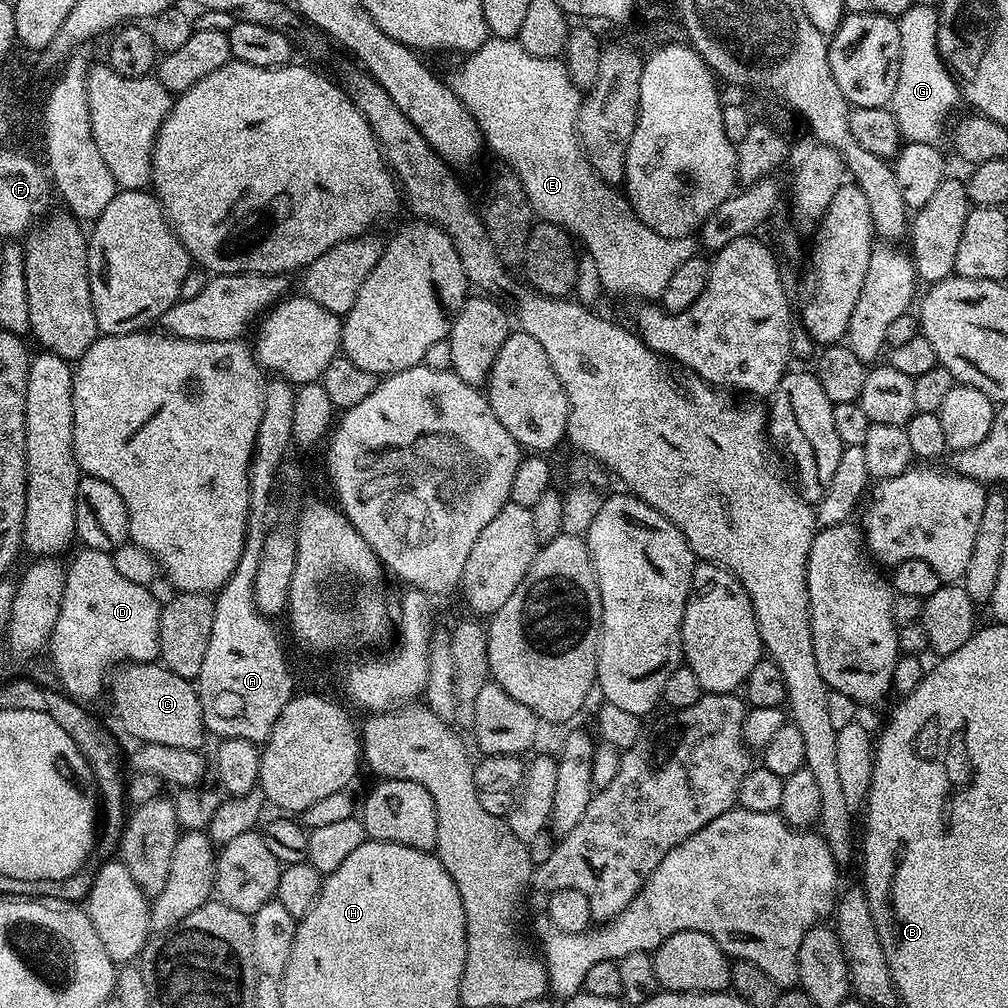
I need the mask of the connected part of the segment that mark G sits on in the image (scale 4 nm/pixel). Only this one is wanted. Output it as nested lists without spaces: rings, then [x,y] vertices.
[[[916,2],[898,18],[901,34],[900,68],[897,70],[897,86],[890,101],[890,110],[896,116],[901,137],[913,144],[936,144],[939,136],[946,132],[944,119],[962,100],[958,81],[938,50],[936,14],[935,7],[927,8]]]

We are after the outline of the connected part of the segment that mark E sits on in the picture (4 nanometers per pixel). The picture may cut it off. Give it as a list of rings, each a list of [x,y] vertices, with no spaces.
[[[489,35],[479,50],[465,60],[468,61],[461,66],[460,73],[450,80],[450,87],[475,118],[476,125],[484,134],[485,145],[508,160],[507,167],[522,182],[533,213],[543,223],[556,224],[571,234],[582,248],[584,243],[583,251],[594,258],[598,278],[607,295],[659,301],[674,270],[678,270],[686,258],[697,255],[697,241],[692,236],[670,238],[650,230],[646,222],[638,219],[627,199],[621,193],[619,196],[613,185],[604,183],[597,176],[576,135],[576,115],[582,92],[570,78],[568,65],[560,58],[538,58],[530,54],[521,46],[519,39],[507,40],[494,35]]]

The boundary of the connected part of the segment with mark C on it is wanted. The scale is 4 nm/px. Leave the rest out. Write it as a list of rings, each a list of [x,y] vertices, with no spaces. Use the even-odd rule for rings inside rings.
[[[128,662],[115,669],[110,692],[111,688],[116,716],[121,726],[133,736],[133,741],[182,746],[182,750],[203,749],[204,715],[200,709],[200,693],[193,681],[184,680],[159,662]]]

